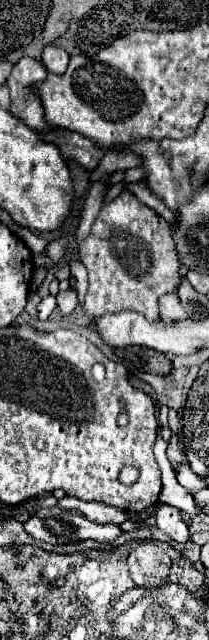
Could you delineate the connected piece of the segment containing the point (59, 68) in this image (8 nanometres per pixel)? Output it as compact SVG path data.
M49 44L49 46L45 46L45 50L43 50L41 64L47 68L47 72L63 74L63 72L67 70L67 64L69 64L69 54L67 54L63 48L57 48L57 46Z

